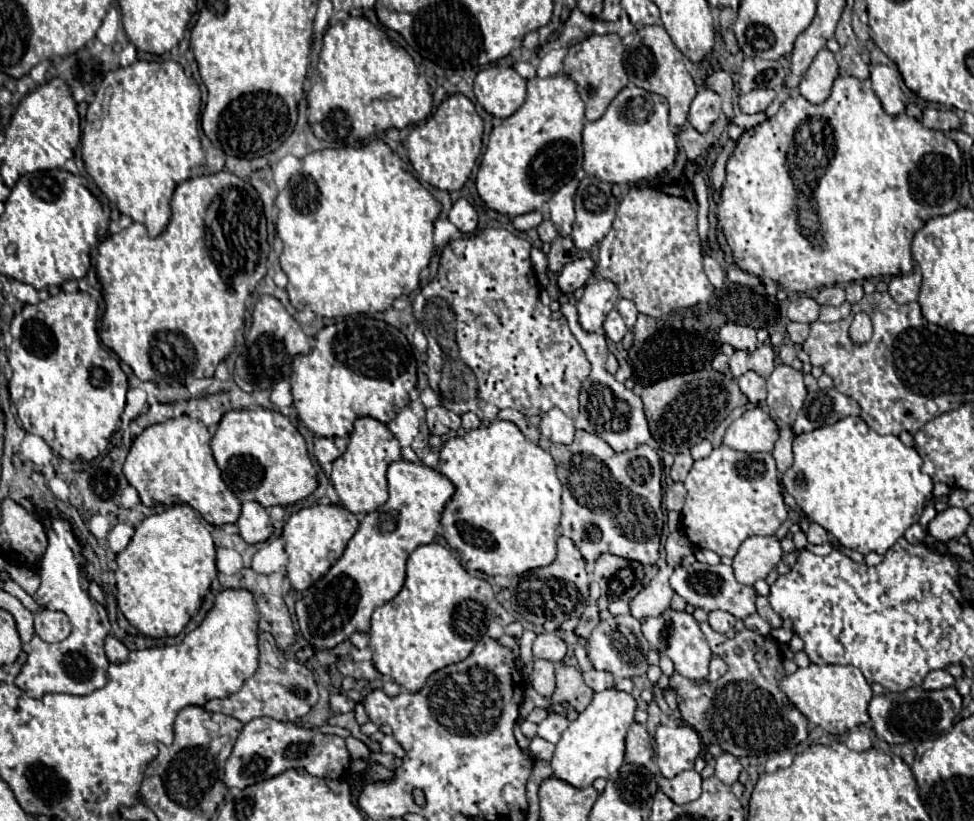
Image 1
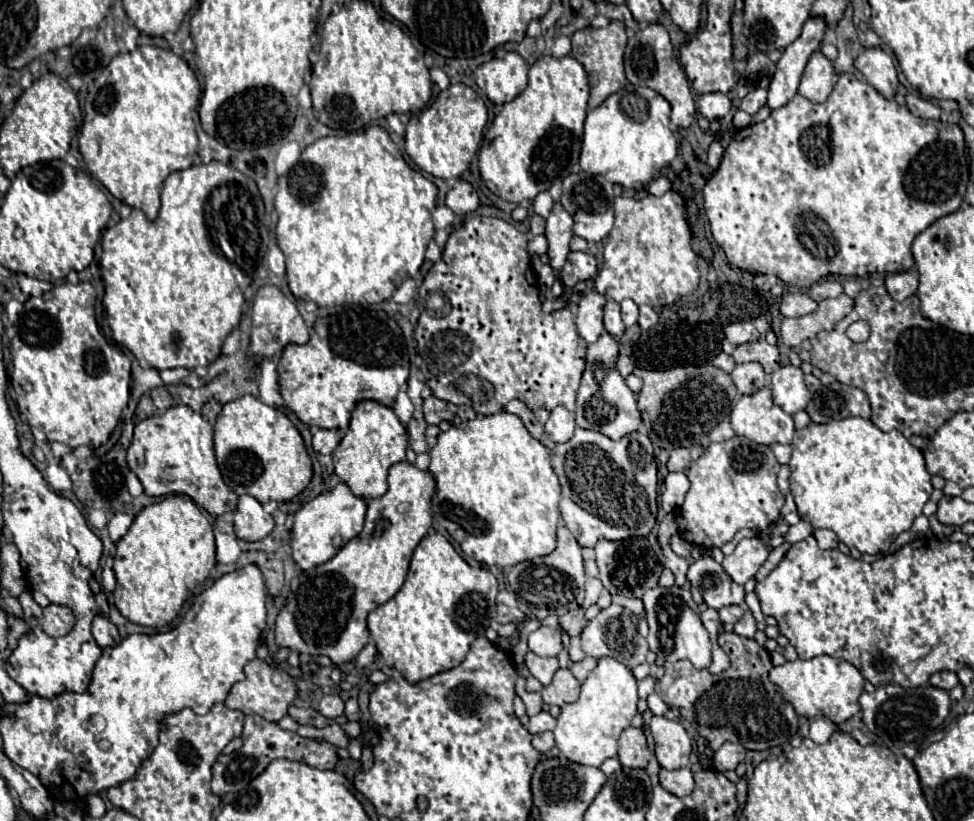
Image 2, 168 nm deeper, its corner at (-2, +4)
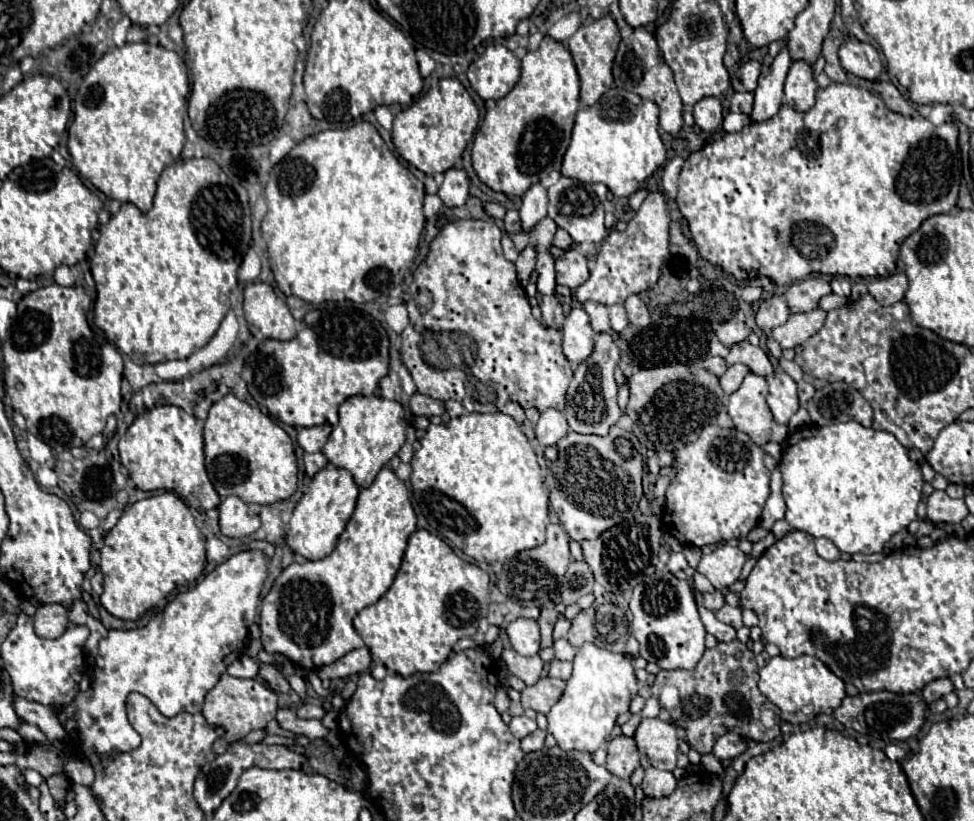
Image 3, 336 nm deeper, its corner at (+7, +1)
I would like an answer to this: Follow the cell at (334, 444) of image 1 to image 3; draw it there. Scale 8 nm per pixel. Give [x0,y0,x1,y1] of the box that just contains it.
[298,424,332,452]

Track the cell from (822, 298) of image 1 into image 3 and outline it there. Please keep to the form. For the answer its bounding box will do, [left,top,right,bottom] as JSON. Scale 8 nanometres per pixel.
[786,278,832,314]

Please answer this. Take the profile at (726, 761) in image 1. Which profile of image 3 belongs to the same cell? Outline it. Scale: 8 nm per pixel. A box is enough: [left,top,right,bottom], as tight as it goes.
[712,730,748,760]

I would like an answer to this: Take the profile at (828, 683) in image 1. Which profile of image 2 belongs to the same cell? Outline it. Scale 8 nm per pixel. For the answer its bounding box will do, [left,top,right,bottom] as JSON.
[769,655,865,725]

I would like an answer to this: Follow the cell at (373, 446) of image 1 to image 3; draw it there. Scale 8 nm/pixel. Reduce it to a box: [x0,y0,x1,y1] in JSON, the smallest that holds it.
[322,396,406,488]

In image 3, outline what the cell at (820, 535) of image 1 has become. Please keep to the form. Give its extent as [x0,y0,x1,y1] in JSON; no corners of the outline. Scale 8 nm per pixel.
[816,538,840,560]

